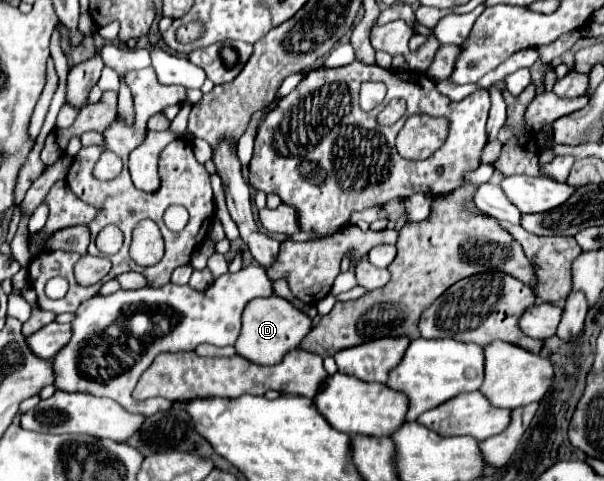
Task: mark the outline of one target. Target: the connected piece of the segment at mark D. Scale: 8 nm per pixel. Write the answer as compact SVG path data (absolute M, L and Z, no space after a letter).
M275 294L267 298L255 298L243 310L243 328L235 344L235 350L239 356L247 358L249 362L273 366L279 364L287 352L299 348L301 340L309 334L311 328L313 328L311 318L303 314L299 308L295 308L291 302L287 302L285 298L279 298Z

